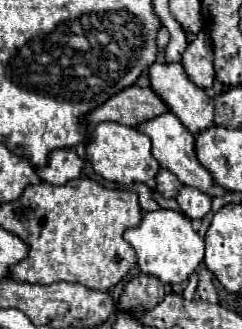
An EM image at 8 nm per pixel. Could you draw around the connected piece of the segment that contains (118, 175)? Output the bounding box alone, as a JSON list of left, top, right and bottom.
[87,121,179,211]

